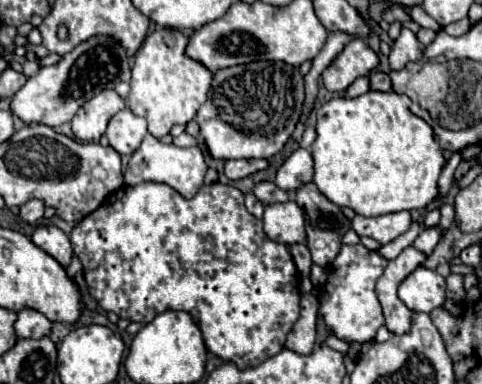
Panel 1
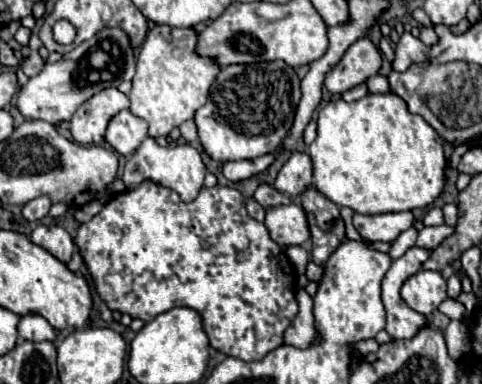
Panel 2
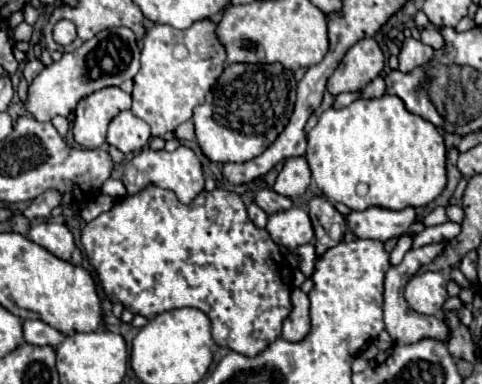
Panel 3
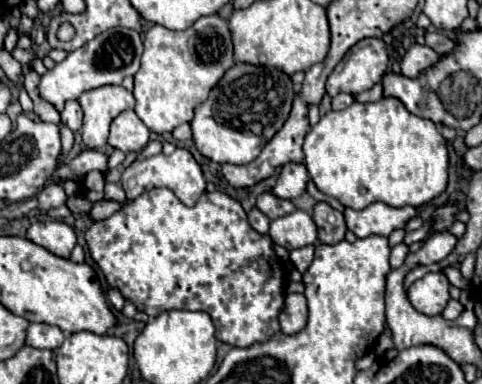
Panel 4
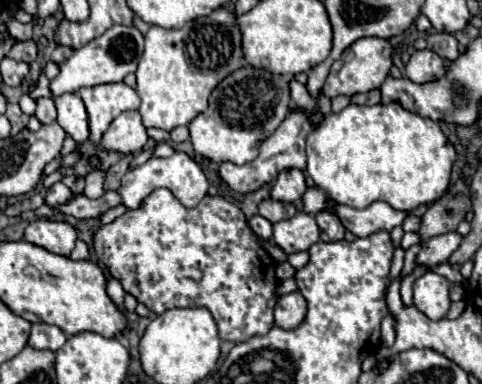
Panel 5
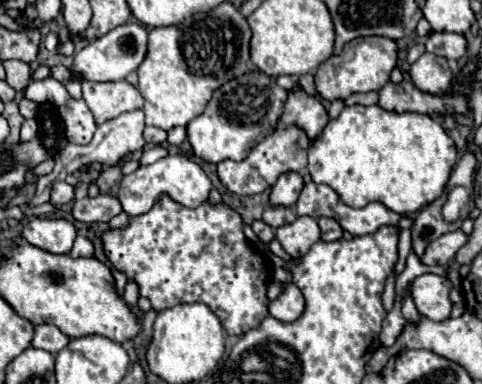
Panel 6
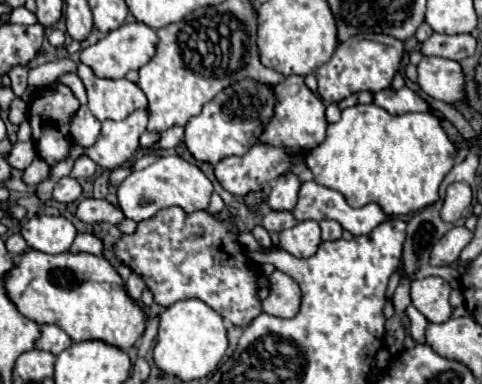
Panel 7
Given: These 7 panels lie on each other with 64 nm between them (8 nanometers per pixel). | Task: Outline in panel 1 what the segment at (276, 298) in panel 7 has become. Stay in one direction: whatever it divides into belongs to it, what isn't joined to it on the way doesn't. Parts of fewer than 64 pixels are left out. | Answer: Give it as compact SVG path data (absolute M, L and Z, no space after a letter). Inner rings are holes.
M302 294L300 308L302 308L300 318L286 338L286 348L294 350L298 354L310 354L314 348L314 340L316 340L318 302L312 294Z

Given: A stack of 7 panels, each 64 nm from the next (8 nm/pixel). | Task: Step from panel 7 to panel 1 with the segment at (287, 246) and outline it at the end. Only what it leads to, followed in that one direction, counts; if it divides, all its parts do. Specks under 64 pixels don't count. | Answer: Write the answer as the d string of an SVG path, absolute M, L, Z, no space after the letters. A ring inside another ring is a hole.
M294 200L282 204L268 204L264 208L264 232L270 240L280 244L304 242L304 212Z

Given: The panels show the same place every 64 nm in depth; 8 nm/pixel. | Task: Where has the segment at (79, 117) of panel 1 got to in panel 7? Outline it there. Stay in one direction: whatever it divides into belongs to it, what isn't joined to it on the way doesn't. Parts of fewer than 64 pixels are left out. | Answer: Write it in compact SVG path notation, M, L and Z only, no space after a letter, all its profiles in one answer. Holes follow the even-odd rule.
M78 64L76 74L84 82L88 108L100 120L124 120L138 108L146 108L148 100L144 92L130 80L96 80L84 64Z

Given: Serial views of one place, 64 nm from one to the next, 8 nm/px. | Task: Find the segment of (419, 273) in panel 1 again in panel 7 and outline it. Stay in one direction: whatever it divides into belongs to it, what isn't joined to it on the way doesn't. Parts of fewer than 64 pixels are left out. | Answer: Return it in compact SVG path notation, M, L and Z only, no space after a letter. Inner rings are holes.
M428 276L422 280L412 282L412 304L428 318L428 322L446 322L452 314L452 306L448 302L450 298L450 284L444 282L440 276Z

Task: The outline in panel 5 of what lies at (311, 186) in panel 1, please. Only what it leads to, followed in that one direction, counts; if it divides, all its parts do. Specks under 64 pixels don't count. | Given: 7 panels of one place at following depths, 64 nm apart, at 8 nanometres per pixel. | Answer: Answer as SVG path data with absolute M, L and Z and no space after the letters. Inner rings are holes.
M320 210L316 214L316 222L320 226L320 240L324 242L338 242L344 238L344 226L340 218L330 210Z

